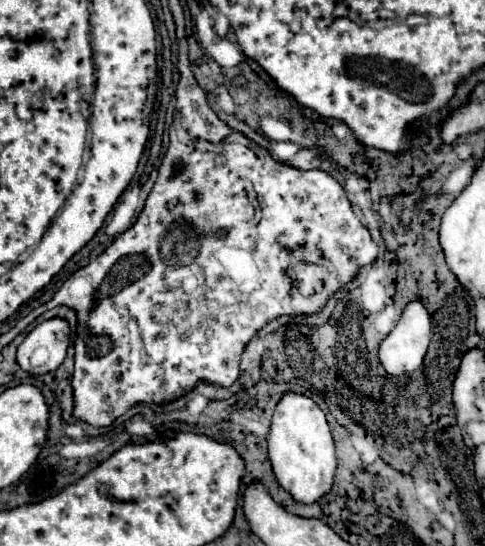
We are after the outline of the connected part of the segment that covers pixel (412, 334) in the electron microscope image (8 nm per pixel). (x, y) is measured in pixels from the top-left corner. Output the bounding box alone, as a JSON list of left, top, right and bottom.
[379,300,431,376]

